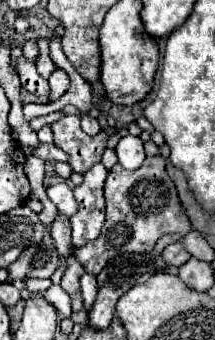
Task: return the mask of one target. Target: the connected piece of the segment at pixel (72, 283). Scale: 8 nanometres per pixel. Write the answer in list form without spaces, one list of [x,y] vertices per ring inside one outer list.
[[[73,255],[67,257],[66,261],[69,261],[69,270],[64,273],[61,286],[71,298],[73,312],[77,312],[84,307],[80,291],[80,277],[84,273],[84,268]]]

